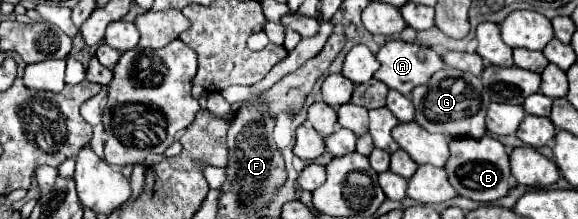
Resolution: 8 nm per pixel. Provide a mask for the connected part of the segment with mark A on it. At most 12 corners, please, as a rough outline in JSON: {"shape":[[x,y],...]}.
{"shape":[[384,43],[374,79],[410,95],[444,67],[436,51]]}

